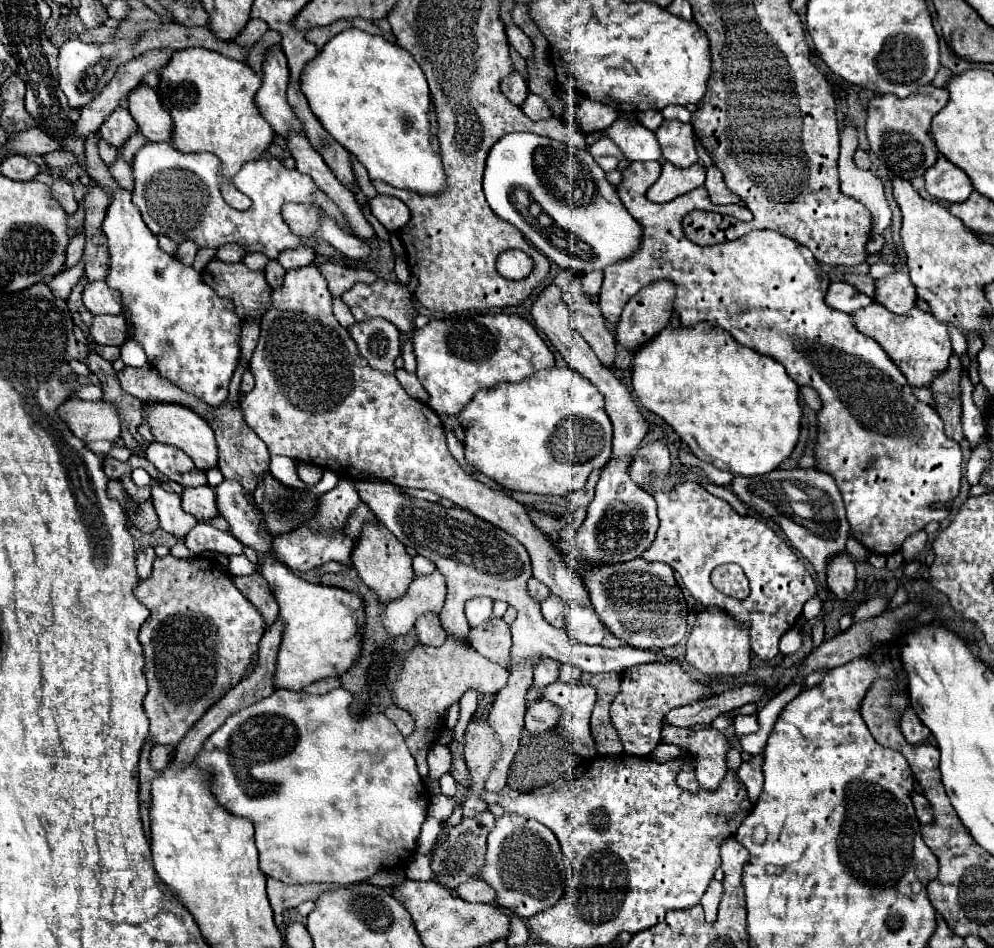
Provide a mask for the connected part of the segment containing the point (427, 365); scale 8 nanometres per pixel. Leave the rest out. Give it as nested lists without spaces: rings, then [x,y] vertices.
[[[470,314],[430,320],[412,336],[418,360],[418,378],[430,394],[428,406],[436,414],[458,414],[480,388],[498,382],[520,382],[538,370],[554,366],[554,354],[536,328],[514,314]]]

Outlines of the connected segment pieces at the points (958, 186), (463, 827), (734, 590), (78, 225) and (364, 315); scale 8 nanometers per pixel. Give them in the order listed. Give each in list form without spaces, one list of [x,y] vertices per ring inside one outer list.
[[[938,156],[936,164],[924,174],[924,188],[938,200],[946,200],[950,204],[964,202],[972,194],[974,186],[960,168],[956,168],[944,156]]]
[[[490,810],[476,814],[474,818],[462,818],[460,824],[456,826],[442,826],[444,836],[440,836],[440,844],[432,852],[432,872],[434,880],[448,888],[454,890],[458,884],[470,882],[480,876],[480,868],[484,866],[484,856],[486,856],[486,836],[494,828],[494,814]]]
[[[738,564],[718,566],[718,568],[712,572],[712,584],[714,584],[722,594],[728,594],[728,596],[738,598],[738,600],[744,600],[744,596],[750,594],[748,578],[744,576],[744,572],[742,572],[742,568],[740,568]]]
[[[78,202],[78,210],[74,214],[68,216],[68,226],[70,226],[70,232],[76,234],[76,232],[82,232],[82,224],[84,224],[84,206],[82,202]]]
[[[354,284],[342,298],[358,322],[368,318],[386,318],[404,334],[414,328],[410,322],[410,292],[402,284]]]

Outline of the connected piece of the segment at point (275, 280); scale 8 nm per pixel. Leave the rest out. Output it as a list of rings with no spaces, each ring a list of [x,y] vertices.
[[[270,260],[270,262],[268,262],[268,266],[266,266],[266,272],[264,272],[266,282],[270,284],[270,288],[272,288],[272,290],[280,288],[284,274],[286,274],[286,270],[284,270],[276,260]]]

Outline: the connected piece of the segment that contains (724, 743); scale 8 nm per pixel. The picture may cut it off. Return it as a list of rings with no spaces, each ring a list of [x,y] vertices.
[[[662,724],[662,744],[676,744],[686,748],[688,752],[698,756],[696,764],[696,778],[698,784],[706,790],[714,790],[720,786],[724,774],[726,774],[726,752],[730,748],[726,736],[716,730],[700,730],[700,732],[688,732],[684,728]]]

